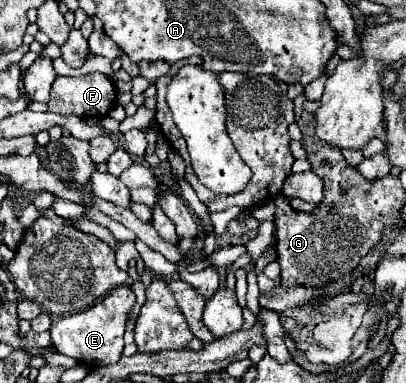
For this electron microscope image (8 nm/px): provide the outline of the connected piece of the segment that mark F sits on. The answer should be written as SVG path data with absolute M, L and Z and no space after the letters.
M102 73L82 77L56 77L48 101L52 113L70 117L104 117L114 107L116 87Z

